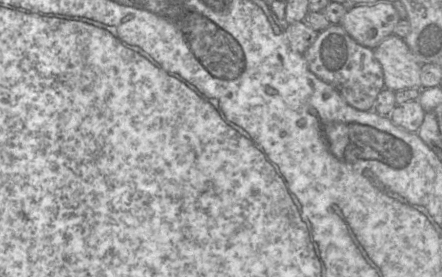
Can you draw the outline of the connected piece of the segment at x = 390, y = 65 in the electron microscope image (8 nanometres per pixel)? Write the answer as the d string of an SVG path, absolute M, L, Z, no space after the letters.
M395 34L386 37L374 50L380 62L384 85L396 92L421 87L421 66L403 38Z

